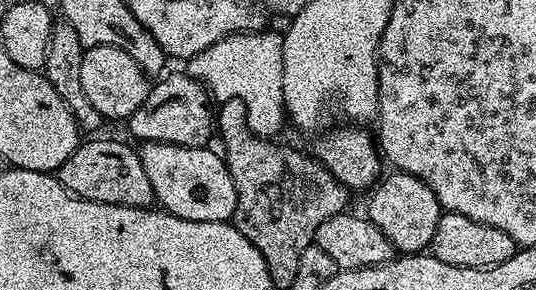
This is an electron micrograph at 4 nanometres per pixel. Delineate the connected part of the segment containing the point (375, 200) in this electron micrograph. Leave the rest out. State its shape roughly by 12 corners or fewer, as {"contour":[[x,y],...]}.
{"contour":[[398,170],[374,185],[365,215],[396,253],[430,249],[437,194]]}

